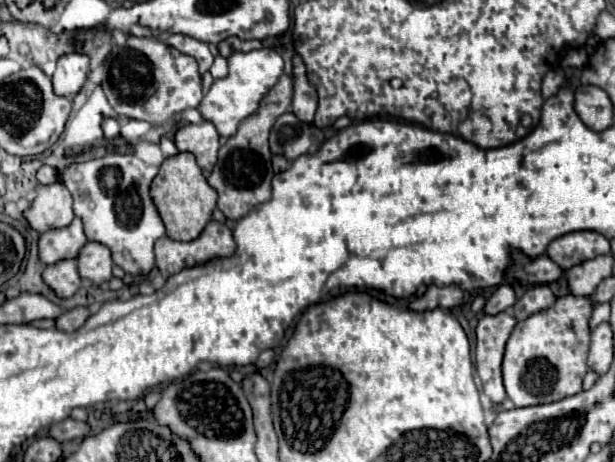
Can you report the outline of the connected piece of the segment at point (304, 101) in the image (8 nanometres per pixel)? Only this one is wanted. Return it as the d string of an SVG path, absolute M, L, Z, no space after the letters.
M299 55L293 57L293 103L291 111L301 119L311 123L317 109L317 91L307 81L307 67Z

